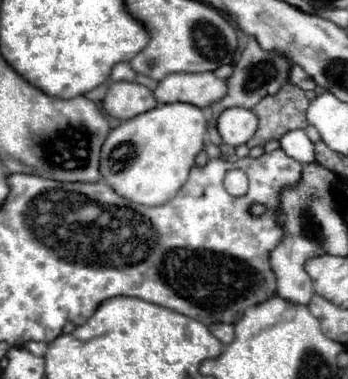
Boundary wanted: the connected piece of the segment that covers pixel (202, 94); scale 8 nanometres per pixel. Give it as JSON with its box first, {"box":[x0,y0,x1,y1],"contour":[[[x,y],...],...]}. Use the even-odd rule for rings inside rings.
{"box":[154,73,226,109],"contour":[[[172,73],[154,89],[158,103],[190,103],[200,109],[214,105],[226,95],[226,81],[214,73]]]}

